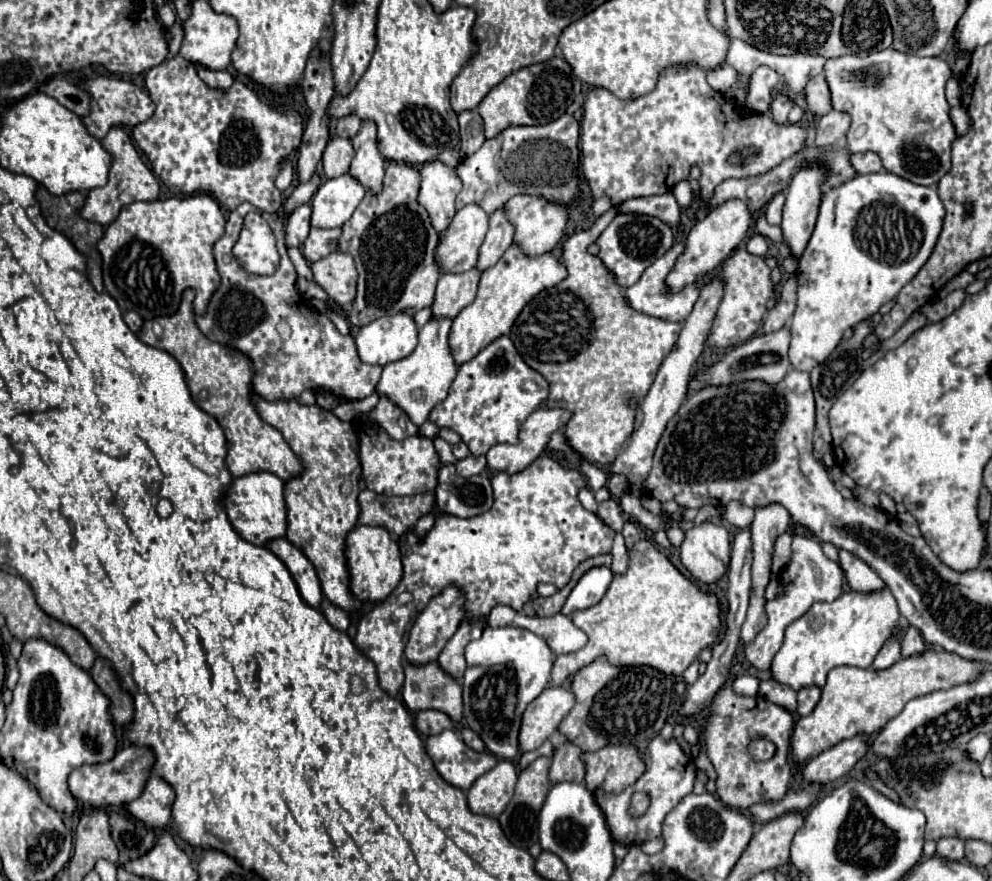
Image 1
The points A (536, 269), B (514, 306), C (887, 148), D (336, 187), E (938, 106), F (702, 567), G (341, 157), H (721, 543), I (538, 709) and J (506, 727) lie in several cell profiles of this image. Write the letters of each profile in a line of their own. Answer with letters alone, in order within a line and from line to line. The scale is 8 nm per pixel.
A B
C E
D
F H
G
I
J

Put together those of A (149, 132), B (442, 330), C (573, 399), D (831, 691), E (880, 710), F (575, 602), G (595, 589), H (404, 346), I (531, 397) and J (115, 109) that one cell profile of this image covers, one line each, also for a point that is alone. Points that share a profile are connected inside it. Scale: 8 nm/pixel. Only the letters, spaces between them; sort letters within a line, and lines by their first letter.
A
B
C
D E
F G
H
I
J

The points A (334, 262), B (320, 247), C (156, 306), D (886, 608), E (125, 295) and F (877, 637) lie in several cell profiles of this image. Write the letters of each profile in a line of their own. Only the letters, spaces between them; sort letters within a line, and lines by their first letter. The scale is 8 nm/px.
A
B
C E
D F

